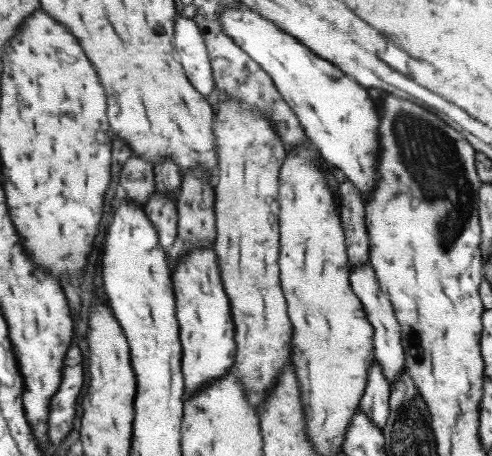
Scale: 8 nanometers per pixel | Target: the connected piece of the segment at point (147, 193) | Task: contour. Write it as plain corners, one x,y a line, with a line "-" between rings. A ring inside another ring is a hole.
140,155
132,156
122,168
120,183
126,190
126,198
145,204
156,192
154,163

